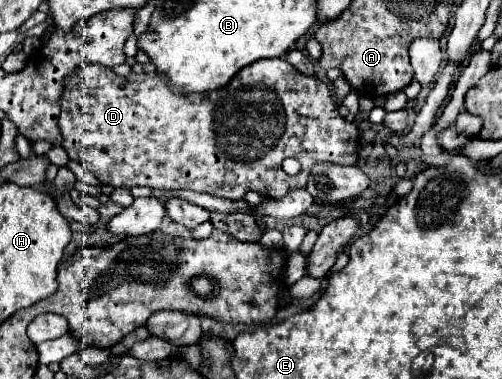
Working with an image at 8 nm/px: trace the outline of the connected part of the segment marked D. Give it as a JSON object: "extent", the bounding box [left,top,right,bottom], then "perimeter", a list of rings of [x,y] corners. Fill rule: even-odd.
{"extent":[60,59,358,199],"perimeter":[[[262,59],[256,61],[248,67],[244,67],[240,73],[236,73],[236,77],[222,89],[216,89],[212,93],[174,93],[168,85],[168,77],[164,77],[164,73],[128,73],[128,75],[116,75],[110,67],[106,65],[84,65],[76,75],[70,75],[64,83],[64,91],[62,91],[62,99],[60,99],[60,131],[64,135],[62,147],[68,151],[70,159],[84,163],[84,167],[88,171],[92,171],[100,183],[104,185],[112,185],[112,187],[154,187],[154,189],[192,189],[192,191],[200,191],[200,193],[208,193],[214,197],[224,197],[224,199],[242,199],[246,191],[256,191],[260,195],[266,195],[270,199],[282,199],[290,189],[304,189],[306,187],[306,179],[308,173],[312,169],[312,165],[316,161],[332,161],[338,165],[356,165],[358,161],[358,127],[354,123],[348,123],[340,113],[338,113],[338,105],[328,89],[326,83],[322,83],[318,77],[314,75],[304,75],[298,69],[294,69],[286,59]],[[286,157],[294,157],[300,161],[302,169],[296,177],[290,177],[288,173],[284,173],[282,169],[282,161]]]}

